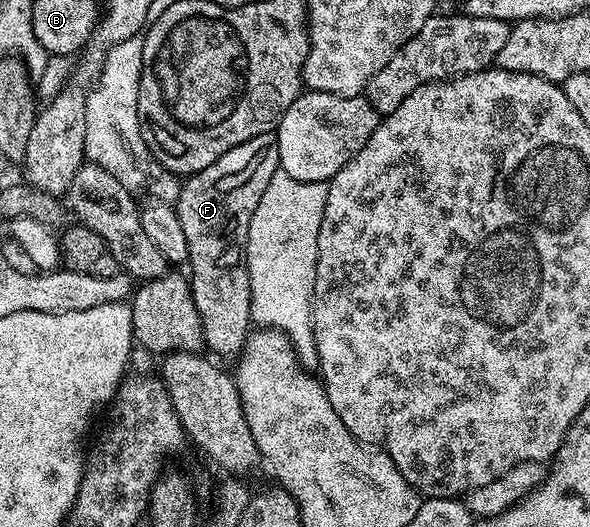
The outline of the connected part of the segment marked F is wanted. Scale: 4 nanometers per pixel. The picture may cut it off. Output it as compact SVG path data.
M257 135L257 139L241 143L233 151L225 151L217 163L205 167L205 171L190 174L179 186L177 212L181 231L187 236L186 264L195 268L193 292L197 311L203 317L203 339L216 358L238 358L244 344L252 332L251 280L245 260L245 246L249 235L251 213L257 211L257 199L261 196L267 181L279 169L279 142L268 135Z

